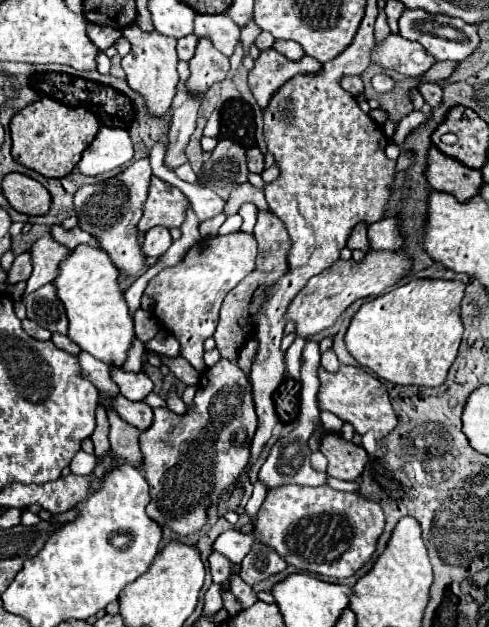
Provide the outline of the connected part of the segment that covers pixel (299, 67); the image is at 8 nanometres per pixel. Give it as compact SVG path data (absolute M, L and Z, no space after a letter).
M270 47L260 51L258 59L254 59L254 67L248 73L248 85L258 105L264 109L272 93L290 77L294 77L296 73L316 73L318 69L320 63L308 55L304 55L298 61L290 61Z

